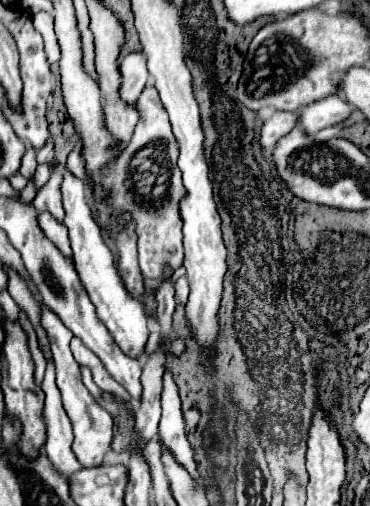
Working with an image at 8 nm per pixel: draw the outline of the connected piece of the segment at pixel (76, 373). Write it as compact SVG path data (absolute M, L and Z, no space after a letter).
M43 305L43 327L47 327L49 339L51 339L51 349L53 349L53 359L55 359L55 369L57 369L57 387L63 395L63 407L71 419L73 433L75 433L75 455L83 467L99 467L103 465L105 453L111 449L111 439L113 439L113 419L111 415L91 397L87 387L81 381L81 367L75 361L69 343L71 343L71 331L61 323L61 319L51 313Z

